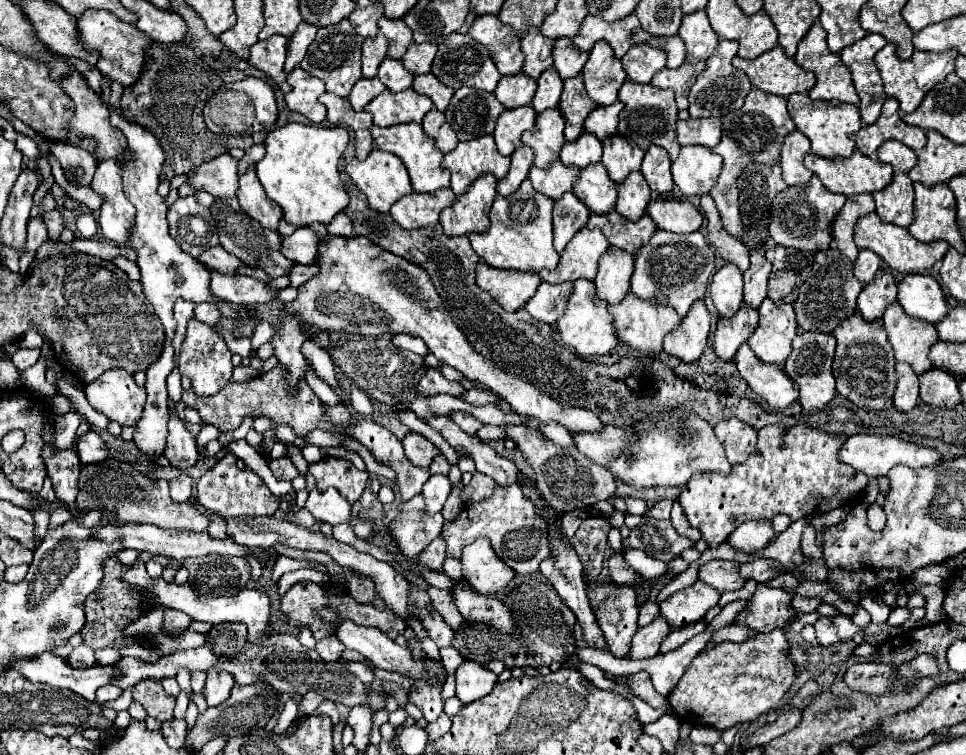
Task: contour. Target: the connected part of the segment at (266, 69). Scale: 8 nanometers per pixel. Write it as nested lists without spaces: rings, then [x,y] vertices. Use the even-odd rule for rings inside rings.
[[[274,34],[268,40],[258,40],[250,48],[250,58],[248,62],[262,70],[266,76],[270,76],[282,92],[290,92],[290,84],[286,82],[286,72],[284,72],[284,58],[286,58],[286,44],[288,38]]]

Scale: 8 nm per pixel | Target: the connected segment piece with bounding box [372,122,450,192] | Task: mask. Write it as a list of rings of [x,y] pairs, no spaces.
[[[408,122],[408,124],[388,126],[388,128],[372,126],[372,142],[374,142],[374,148],[392,152],[398,158],[402,158],[402,162],[408,168],[414,192],[434,192],[438,188],[450,186],[450,172],[442,168],[442,152],[434,146],[434,138],[426,136],[420,124]]]

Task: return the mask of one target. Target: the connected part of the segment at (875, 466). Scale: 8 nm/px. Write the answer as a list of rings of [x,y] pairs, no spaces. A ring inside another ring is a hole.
[[[856,434],[856,436],[850,436],[846,440],[846,444],[842,446],[842,452],[840,452],[840,460],[850,464],[854,470],[866,474],[868,478],[878,478],[878,476],[886,476],[890,472],[890,468],[898,466],[898,464],[904,464],[904,466],[910,466],[910,468],[930,468],[930,466],[936,466],[940,460],[942,460],[942,454],[934,448],[926,448],[926,446],[920,446],[920,444],[912,444],[912,442],[906,442],[906,440],[900,440],[900,438],[894,438],[894,436],[884,436],[884,434]]]

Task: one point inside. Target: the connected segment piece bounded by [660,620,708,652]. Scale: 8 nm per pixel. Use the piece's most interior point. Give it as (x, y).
(678, 637)

